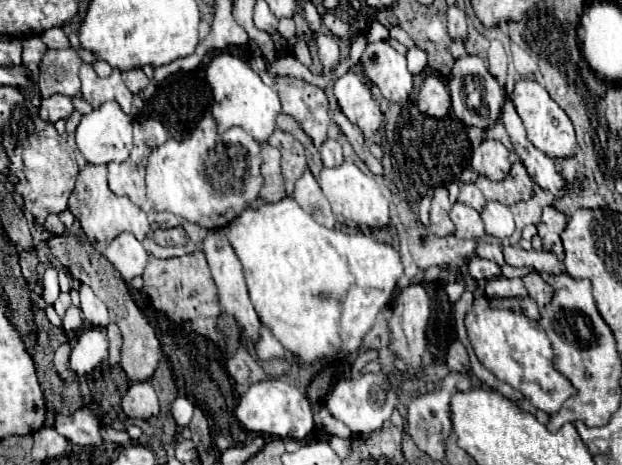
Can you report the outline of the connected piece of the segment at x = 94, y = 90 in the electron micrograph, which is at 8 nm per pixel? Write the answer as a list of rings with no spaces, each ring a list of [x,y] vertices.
[[[83,65],[81,67],[81,81],[83,81],[83,99],[93,107],[99,109],[103,103],[107,101],[117,101],[119,107],[129,113],[131,111],[131,101],[133,95],[131,91],[125,87],[121,71],[113,71],[109,77],[101,79],[97,77],[97,73],[93,71],[91,65]]]

